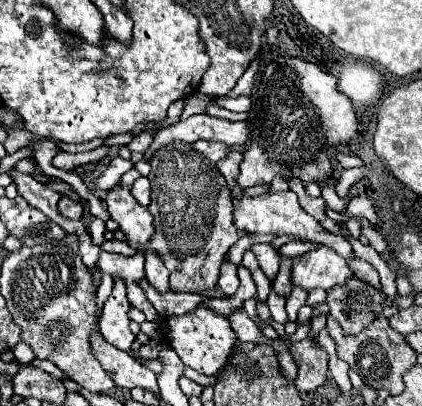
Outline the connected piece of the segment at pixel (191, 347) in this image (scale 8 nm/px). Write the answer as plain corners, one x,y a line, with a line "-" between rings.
200,305
196,311
192,311
188,315
168,317
166,327
172,337
170,345
174,347
174,351
182,359
182,363
204,375
216,375
224,367
228,355
232,353
234,343
238,341
228,319
222,315
216,315
214,311
206,309
204,305

